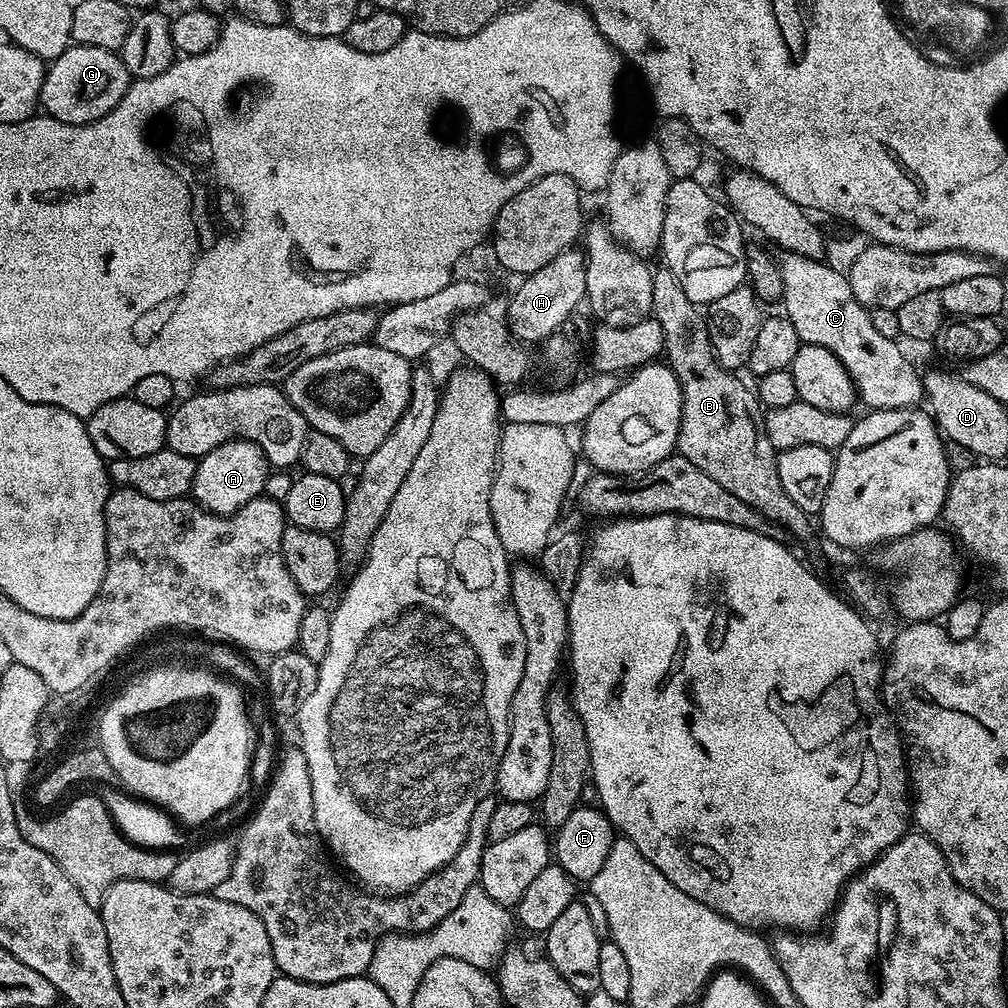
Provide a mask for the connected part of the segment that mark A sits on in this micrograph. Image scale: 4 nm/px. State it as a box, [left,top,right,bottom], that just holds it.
[190,440,269,516]

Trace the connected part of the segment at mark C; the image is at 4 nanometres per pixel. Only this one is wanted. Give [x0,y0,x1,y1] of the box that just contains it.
[779,252,924,410]

